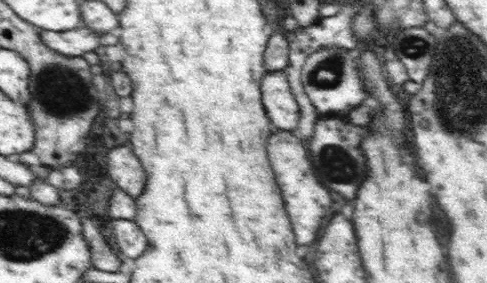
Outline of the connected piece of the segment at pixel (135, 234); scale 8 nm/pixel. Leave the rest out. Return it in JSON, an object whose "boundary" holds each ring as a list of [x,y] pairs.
{"boundary":[[[112,219],[115,241],[120,251],[137,260],[147,249],[147,239],[137,223],[127,219]]]}

